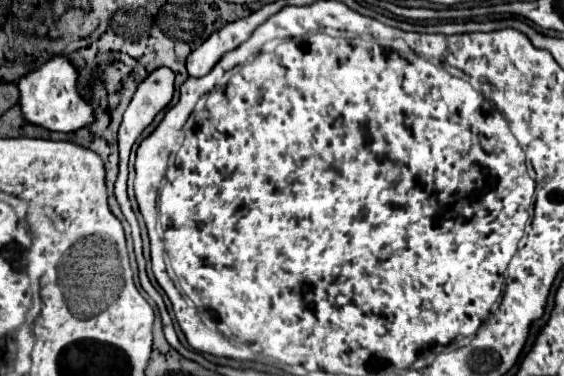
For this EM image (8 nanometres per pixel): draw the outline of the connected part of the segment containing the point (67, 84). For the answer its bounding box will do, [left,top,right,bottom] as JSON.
[18,56,94,132]

